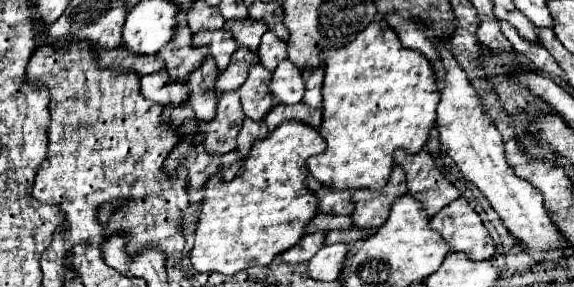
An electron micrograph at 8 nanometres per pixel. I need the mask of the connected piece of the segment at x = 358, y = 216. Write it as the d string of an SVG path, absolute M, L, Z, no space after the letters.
M400 166L394 168L388 184L384 190L370 190L370 188L360 188L354 192L354 226L356 228L380 228L390 214L392 202L406 194L406 176Z

